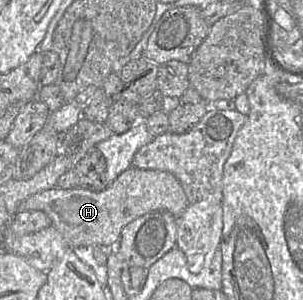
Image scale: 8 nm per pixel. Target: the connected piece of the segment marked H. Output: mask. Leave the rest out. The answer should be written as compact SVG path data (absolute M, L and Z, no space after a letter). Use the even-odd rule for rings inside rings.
M130 167L101 192L92 192L81 187L54 187L30 196L18 206L18 212L43 211L69 247L78 249L87 257L88 253L84 251L94 246L115 247L122 229L145 214L166 210L179 218L188 205L184 189L173 174L161 170Z

